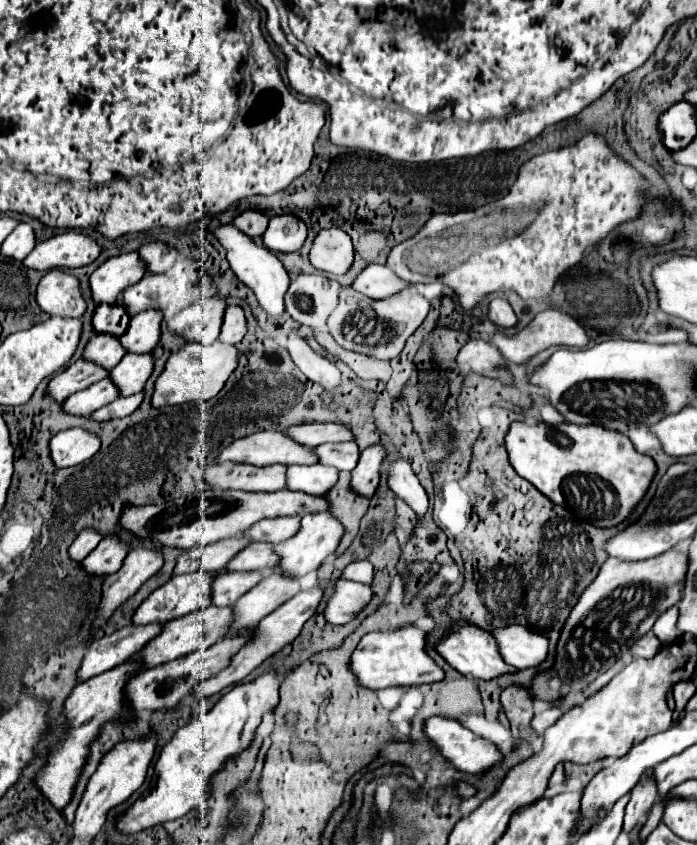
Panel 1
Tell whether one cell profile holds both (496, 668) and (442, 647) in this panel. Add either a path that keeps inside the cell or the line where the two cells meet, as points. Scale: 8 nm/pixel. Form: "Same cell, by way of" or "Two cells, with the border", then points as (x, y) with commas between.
Same cell, by way of (477, 651), (443, 648)

